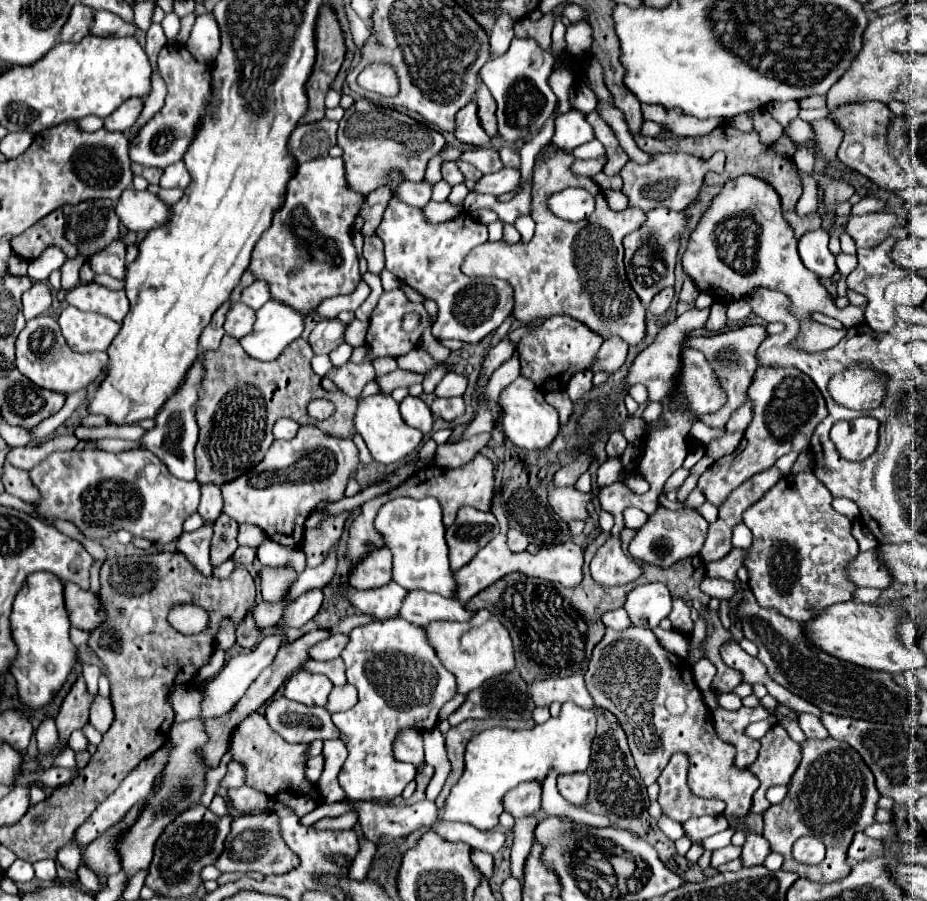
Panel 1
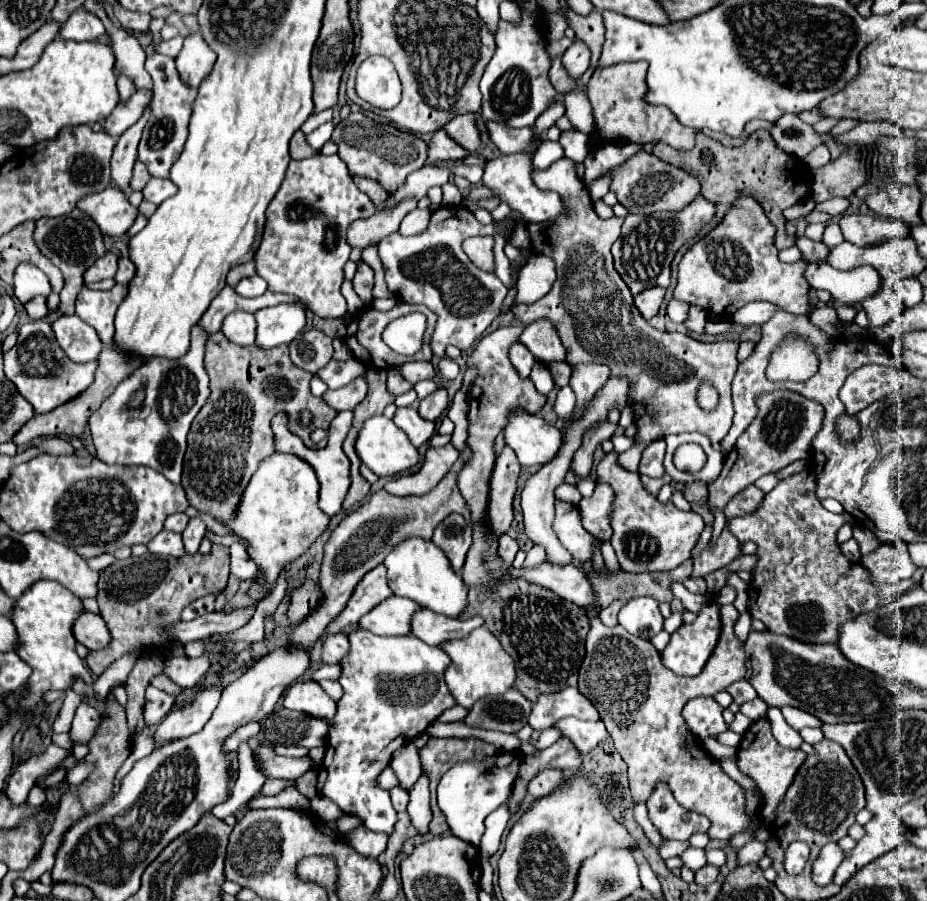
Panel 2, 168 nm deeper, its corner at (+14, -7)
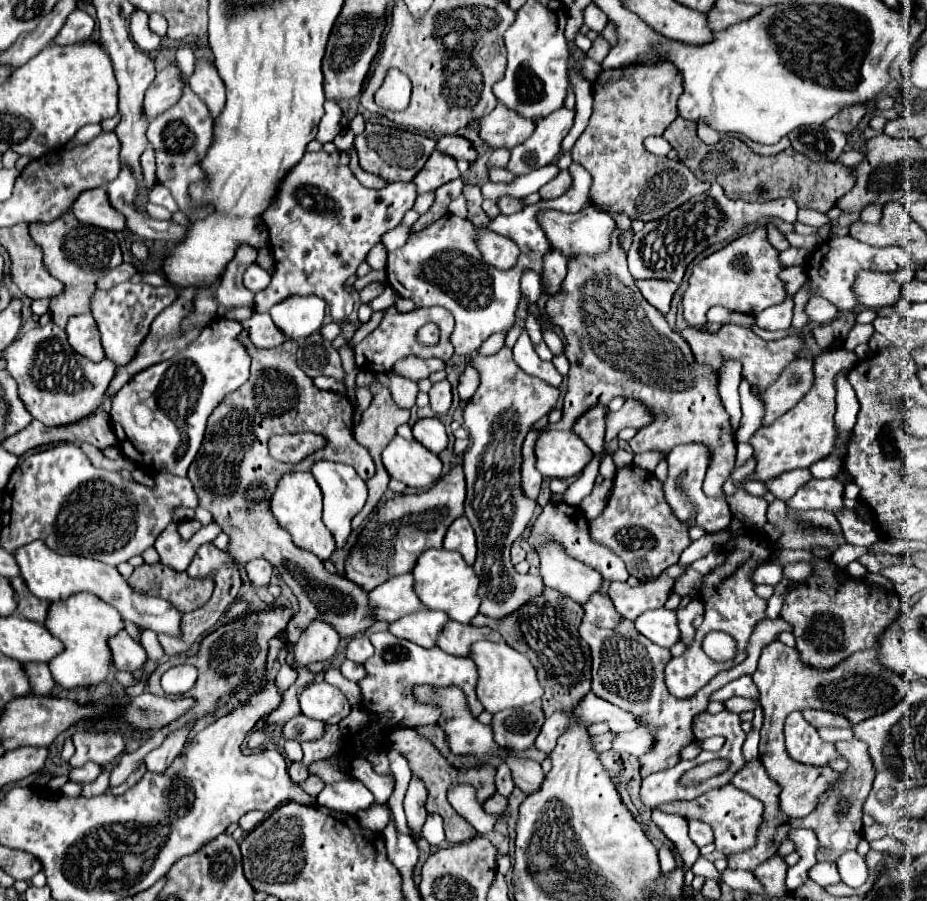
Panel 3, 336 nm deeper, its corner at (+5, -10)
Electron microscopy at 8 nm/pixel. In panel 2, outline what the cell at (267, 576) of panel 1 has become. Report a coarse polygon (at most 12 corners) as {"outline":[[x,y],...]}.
{"outline":[[259,465],[225,523],[275,585],[329,527],[315,471]]}

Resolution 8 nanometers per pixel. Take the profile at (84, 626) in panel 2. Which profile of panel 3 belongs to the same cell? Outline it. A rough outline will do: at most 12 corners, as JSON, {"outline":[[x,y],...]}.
{"outline":[[126,630],[110,638],[112,664],[134,672],[144,666],[144,648]]}

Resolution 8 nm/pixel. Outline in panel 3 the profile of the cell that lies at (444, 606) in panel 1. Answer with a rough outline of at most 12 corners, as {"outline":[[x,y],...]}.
{"outline":[[448,620],[438,634],[438,648],[468,656],[478,640],[498,642],[490,626]]}

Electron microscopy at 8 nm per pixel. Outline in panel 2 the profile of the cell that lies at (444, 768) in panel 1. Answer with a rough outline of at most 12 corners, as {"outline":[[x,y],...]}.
{"outline":[[419,777],[407,805],[411,825],[427,835],[429,779]]}

